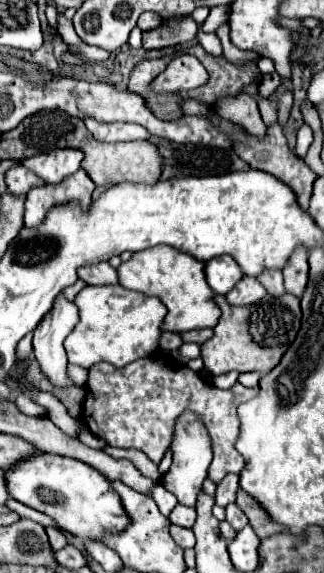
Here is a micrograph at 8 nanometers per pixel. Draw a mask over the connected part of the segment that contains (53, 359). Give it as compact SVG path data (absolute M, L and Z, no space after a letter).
M57 295L57 303L53 303L53 311L49 311L45 319L41 319L33 337L33 353L43 373L57 387L73 385L73 381L65 373L67 353L63 341L77 323L79 323L79 313L75 303L67 301L65 295Z

